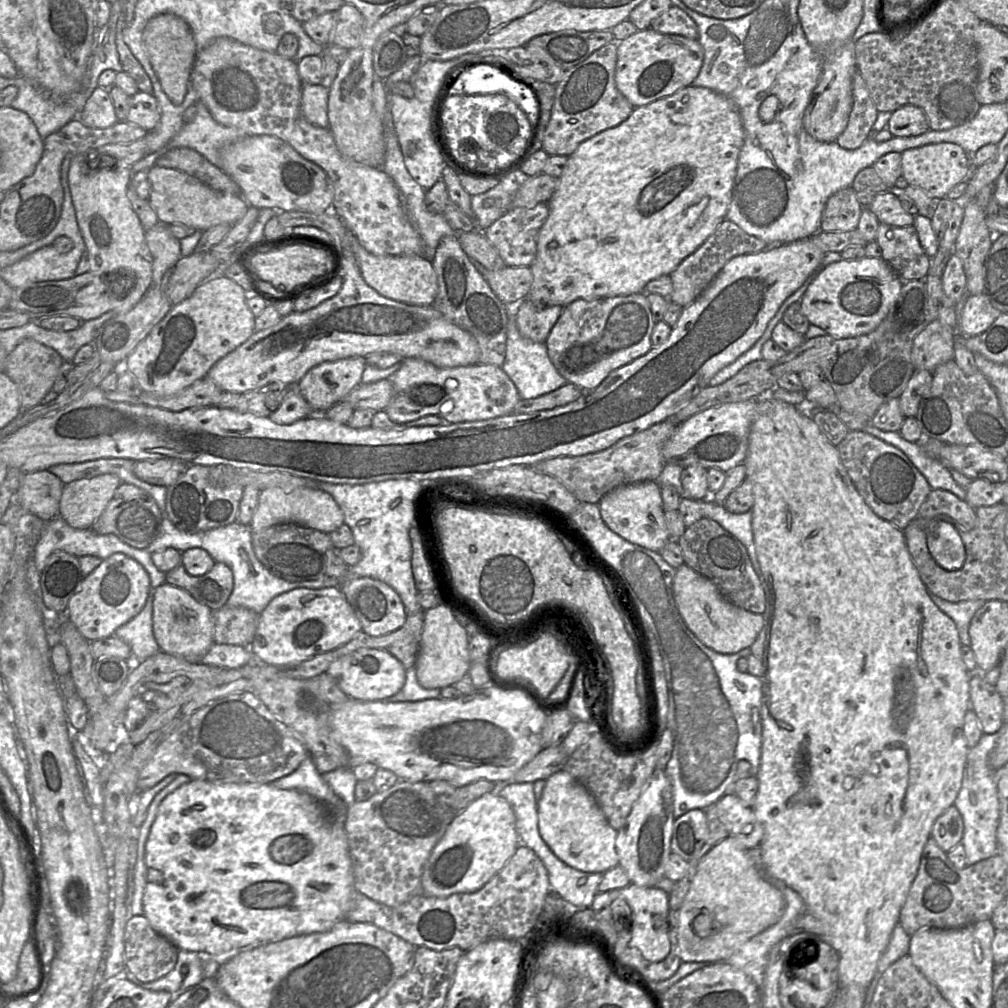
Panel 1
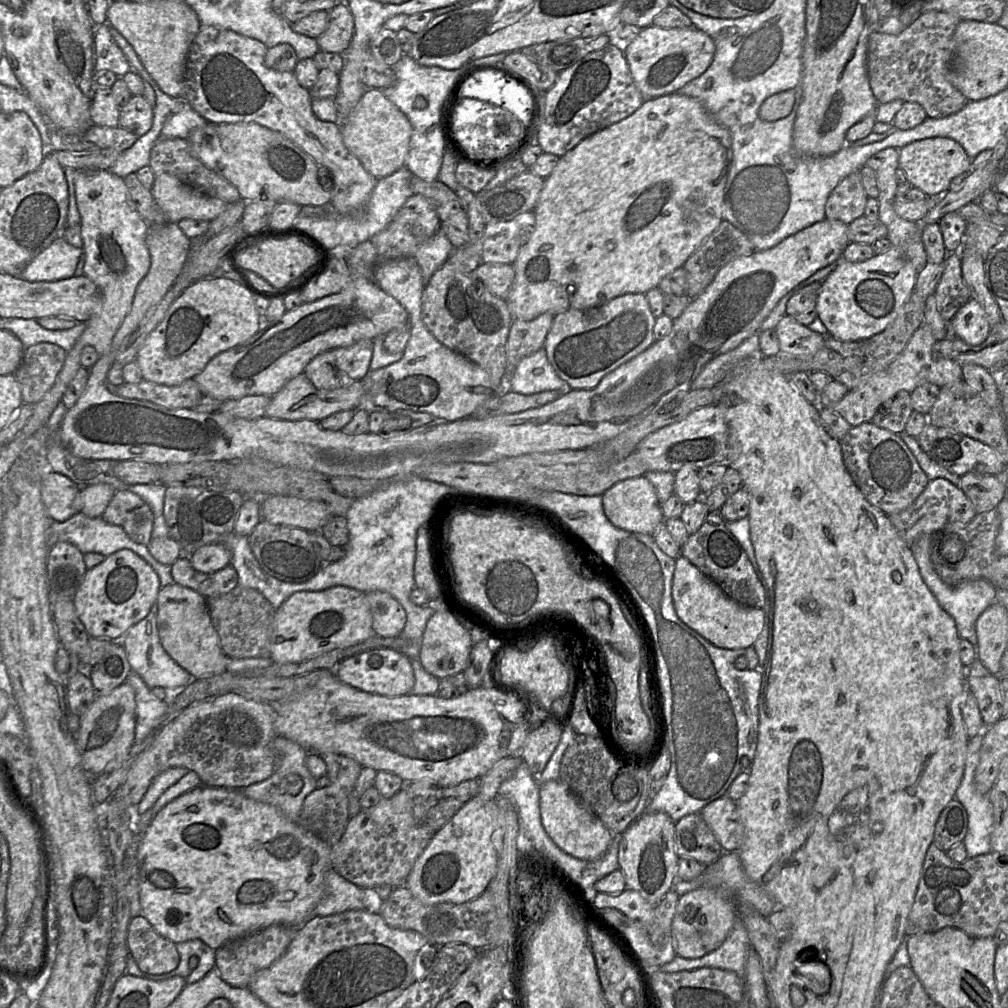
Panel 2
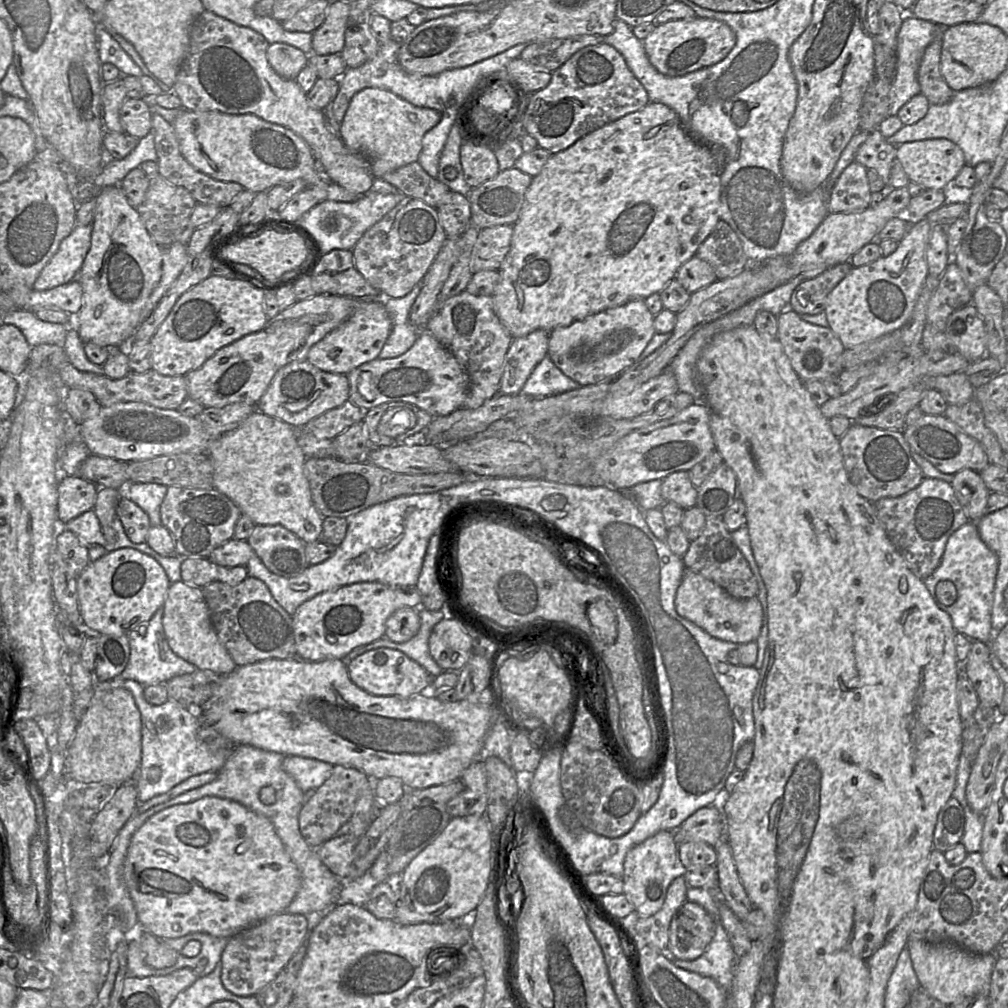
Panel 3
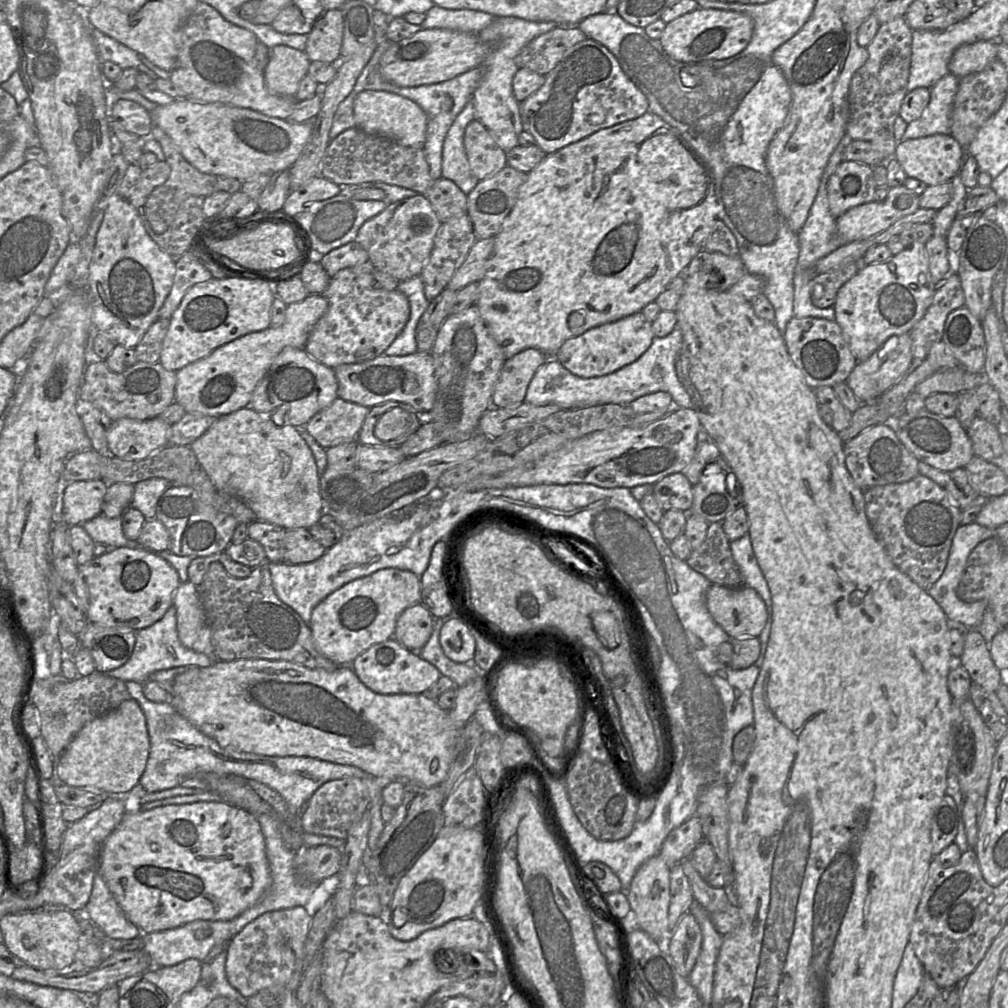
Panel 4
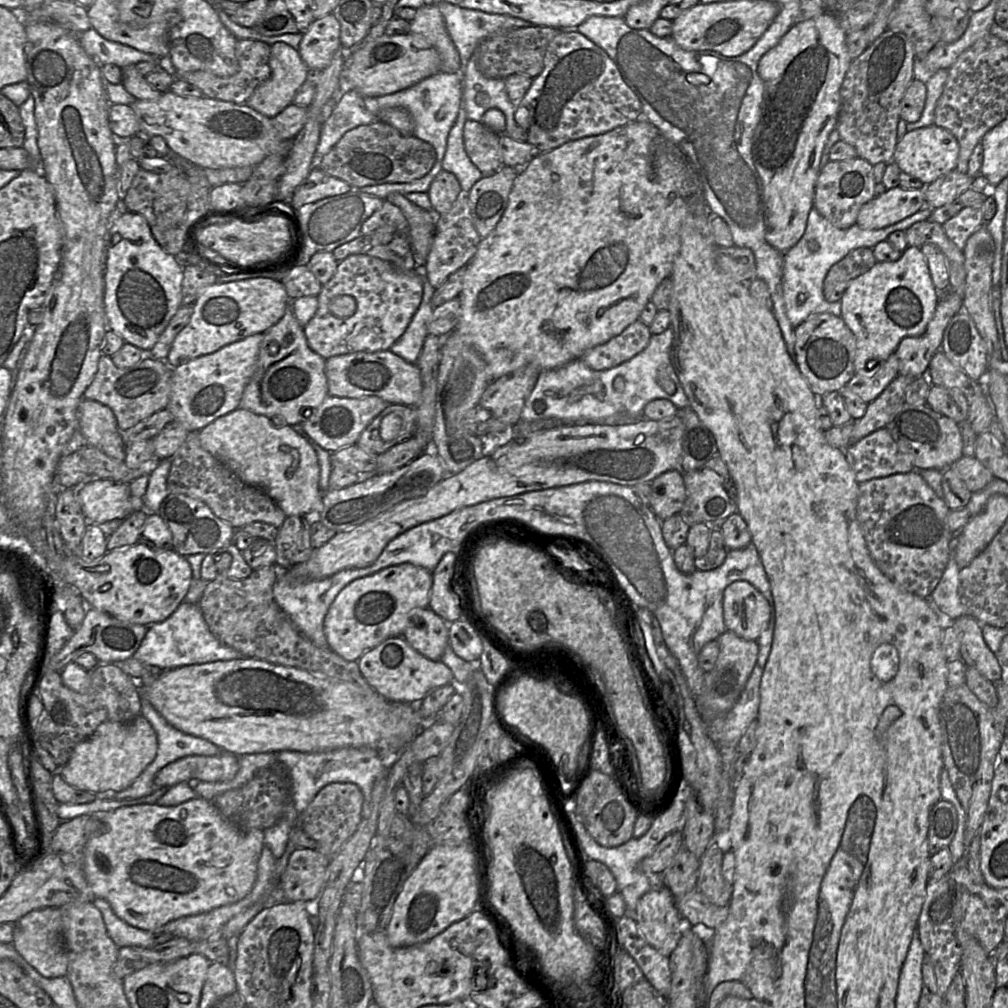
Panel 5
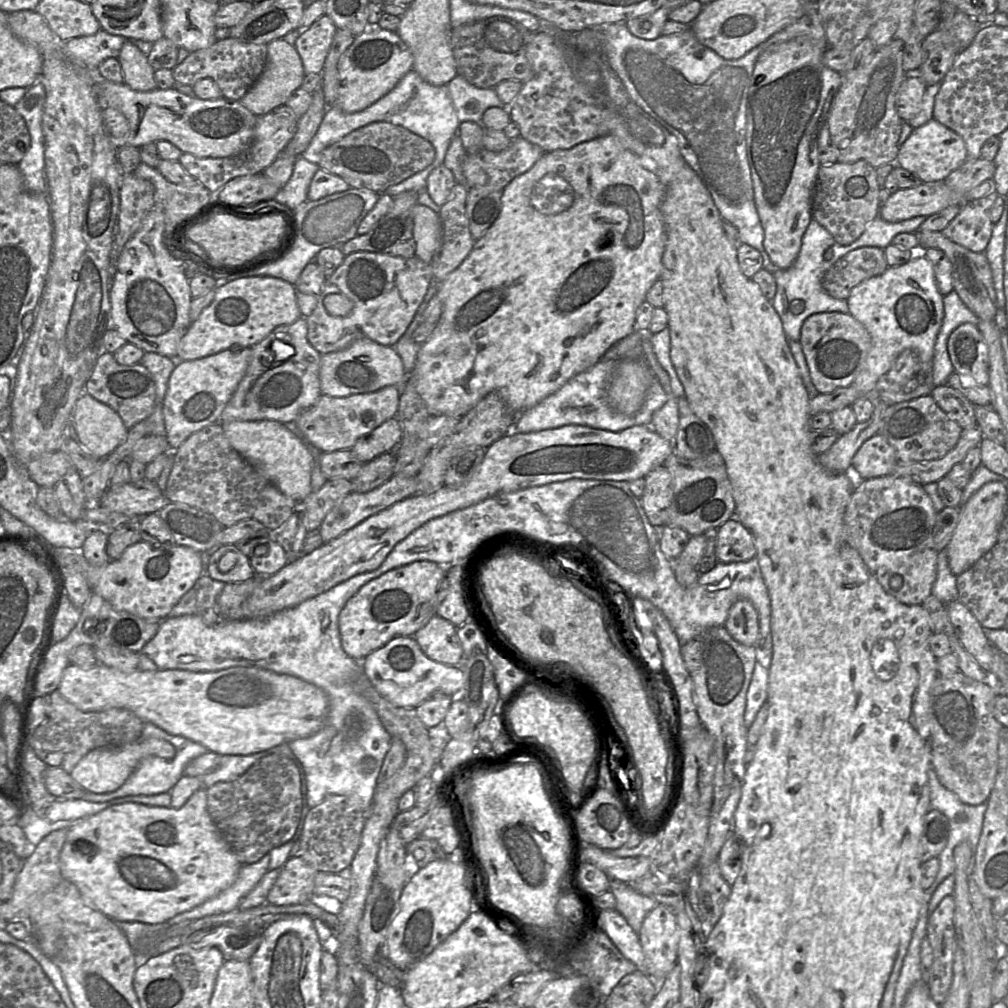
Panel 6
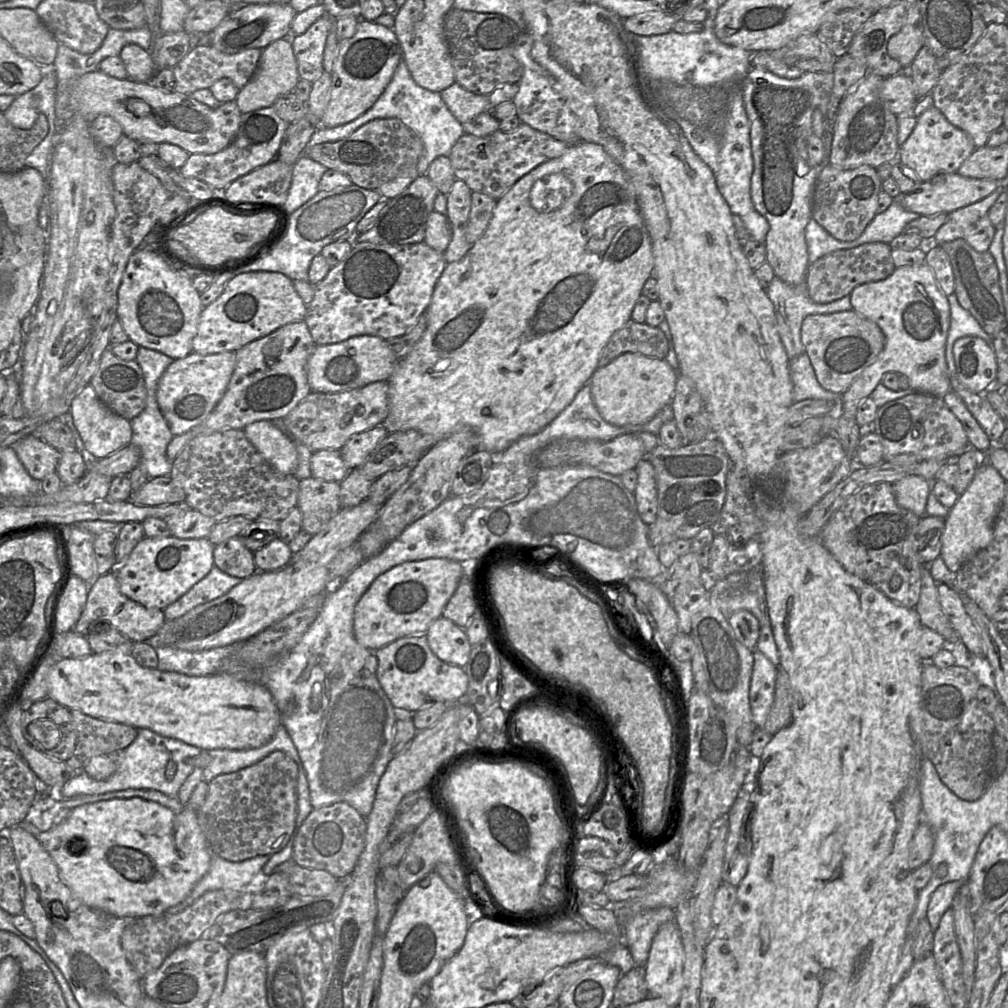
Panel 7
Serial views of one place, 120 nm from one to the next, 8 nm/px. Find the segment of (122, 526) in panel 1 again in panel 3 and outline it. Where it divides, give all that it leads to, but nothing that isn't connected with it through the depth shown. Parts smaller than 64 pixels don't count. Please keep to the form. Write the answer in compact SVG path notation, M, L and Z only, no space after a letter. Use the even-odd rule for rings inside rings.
M121 495L116 508L127 537L133 543L146 543L151 523L148 514L136 503Z

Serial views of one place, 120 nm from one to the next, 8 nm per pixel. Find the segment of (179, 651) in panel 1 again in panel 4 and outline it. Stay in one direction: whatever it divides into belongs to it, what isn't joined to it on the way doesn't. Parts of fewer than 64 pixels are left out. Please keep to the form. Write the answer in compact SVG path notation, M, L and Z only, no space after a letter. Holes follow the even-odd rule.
M190 581L181 583L173 596L176 609L177 633L183 646L216 660L211 643L211 631L198 594Z

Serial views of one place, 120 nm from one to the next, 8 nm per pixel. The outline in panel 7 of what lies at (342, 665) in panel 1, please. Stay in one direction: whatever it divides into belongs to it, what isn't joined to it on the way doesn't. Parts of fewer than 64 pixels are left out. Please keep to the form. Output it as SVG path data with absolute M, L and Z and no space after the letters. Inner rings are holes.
M425 634L399 638L374 653L377 679L395 709L414 713L435 702L455 704L465 699L468 677L464 667L440 660L430 649Z

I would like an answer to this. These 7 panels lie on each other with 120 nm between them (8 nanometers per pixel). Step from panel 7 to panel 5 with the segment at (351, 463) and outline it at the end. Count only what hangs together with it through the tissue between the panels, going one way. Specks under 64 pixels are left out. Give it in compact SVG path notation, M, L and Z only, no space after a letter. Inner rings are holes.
M389 404L360 434L357 445L377 455L383 454L415 433L414 407Z

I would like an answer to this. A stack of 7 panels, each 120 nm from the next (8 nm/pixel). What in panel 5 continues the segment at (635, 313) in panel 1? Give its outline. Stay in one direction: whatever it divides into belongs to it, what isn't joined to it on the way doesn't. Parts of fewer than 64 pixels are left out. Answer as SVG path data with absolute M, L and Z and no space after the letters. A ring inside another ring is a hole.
M638 319L621 334L586 351L580 360L597 371L616 367L643 351L651 336L649 326Z

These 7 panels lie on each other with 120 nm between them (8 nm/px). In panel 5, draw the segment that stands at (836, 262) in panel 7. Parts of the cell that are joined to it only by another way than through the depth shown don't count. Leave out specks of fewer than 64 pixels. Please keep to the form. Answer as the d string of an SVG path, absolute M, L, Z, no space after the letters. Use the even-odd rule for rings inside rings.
M859 248L834 264L823 283L823 296L828 302L840 302L849 284L877 263L871 248Z

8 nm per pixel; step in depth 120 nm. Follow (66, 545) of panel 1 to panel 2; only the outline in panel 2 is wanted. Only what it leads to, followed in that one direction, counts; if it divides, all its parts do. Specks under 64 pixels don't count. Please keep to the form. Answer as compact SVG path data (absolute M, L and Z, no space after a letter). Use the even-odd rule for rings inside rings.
M79 512L64 522L51 521L46 539L48 549L51 549L58 542L68 542L77 547L82 554L94 552L105 557L122 549L131 550L154 569L159 577L161 587L173 583L171 565L164 565L158 562L150 554L148 546L132 541L122 527L107 523L102 517L91 518Z

